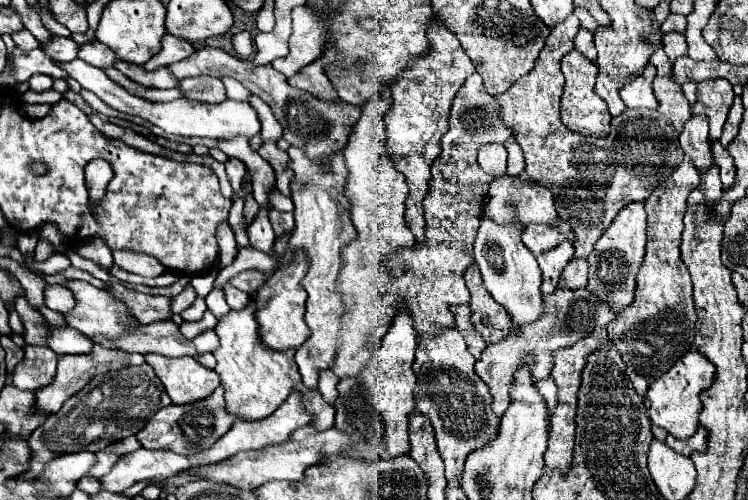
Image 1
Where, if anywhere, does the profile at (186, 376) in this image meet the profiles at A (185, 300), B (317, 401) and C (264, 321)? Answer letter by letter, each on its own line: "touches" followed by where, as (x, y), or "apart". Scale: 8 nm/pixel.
A: apart
B: touches (218, 375)
C: apart

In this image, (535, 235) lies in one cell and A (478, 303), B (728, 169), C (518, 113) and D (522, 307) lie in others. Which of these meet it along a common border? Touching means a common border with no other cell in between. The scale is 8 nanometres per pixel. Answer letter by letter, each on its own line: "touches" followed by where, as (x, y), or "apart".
A: apart
B: apart
C: touches (570, 227)
D: touches (524, 243)

